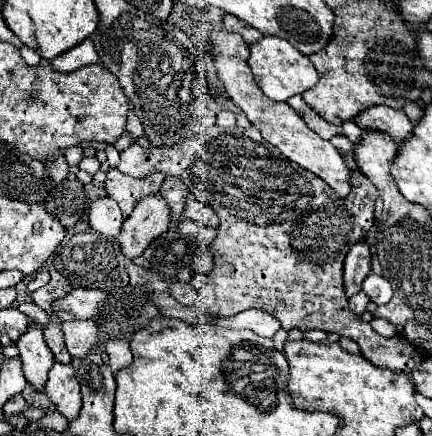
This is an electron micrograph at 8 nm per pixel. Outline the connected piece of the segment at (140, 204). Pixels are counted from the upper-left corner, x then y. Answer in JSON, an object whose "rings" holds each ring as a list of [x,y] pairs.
{"rings":[[[153,193],[147,197],[141,197],[137,201],[133,213],[125,219],[119,243],[125,253],[125,257],[133,259],[141,255],[153,239],[157,239],[161,233],[169,227],[169,205],[161,197],[161,193]]]}

